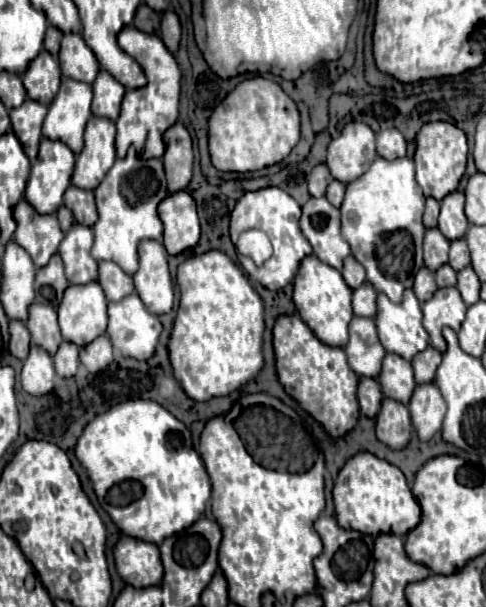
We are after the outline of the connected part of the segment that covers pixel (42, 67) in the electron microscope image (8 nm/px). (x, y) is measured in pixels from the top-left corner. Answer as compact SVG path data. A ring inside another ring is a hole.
M43 49L41 55L37 55L33 63L29 63L23 75L23 85L27 89L27 95L33 101L49 105L59 91L59 83L61 83L59 63L49 55L49 51Z

